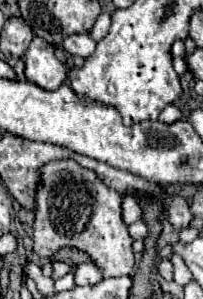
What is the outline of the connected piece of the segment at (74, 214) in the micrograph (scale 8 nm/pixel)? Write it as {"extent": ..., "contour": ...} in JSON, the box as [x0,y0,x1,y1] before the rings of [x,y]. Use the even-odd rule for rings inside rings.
{"extent":[34,159,134,277],"contour":[[[72,159],[48,163],[40,169],[42,181],[36,195],[34,251],[50,259],[60,247],[76,247],[90,255],[92,263],[102,269],[102,277],[130,275],[134,267],[132,237],[122,221],[122,195],[106,187],[98,175],[80,167]]]}

